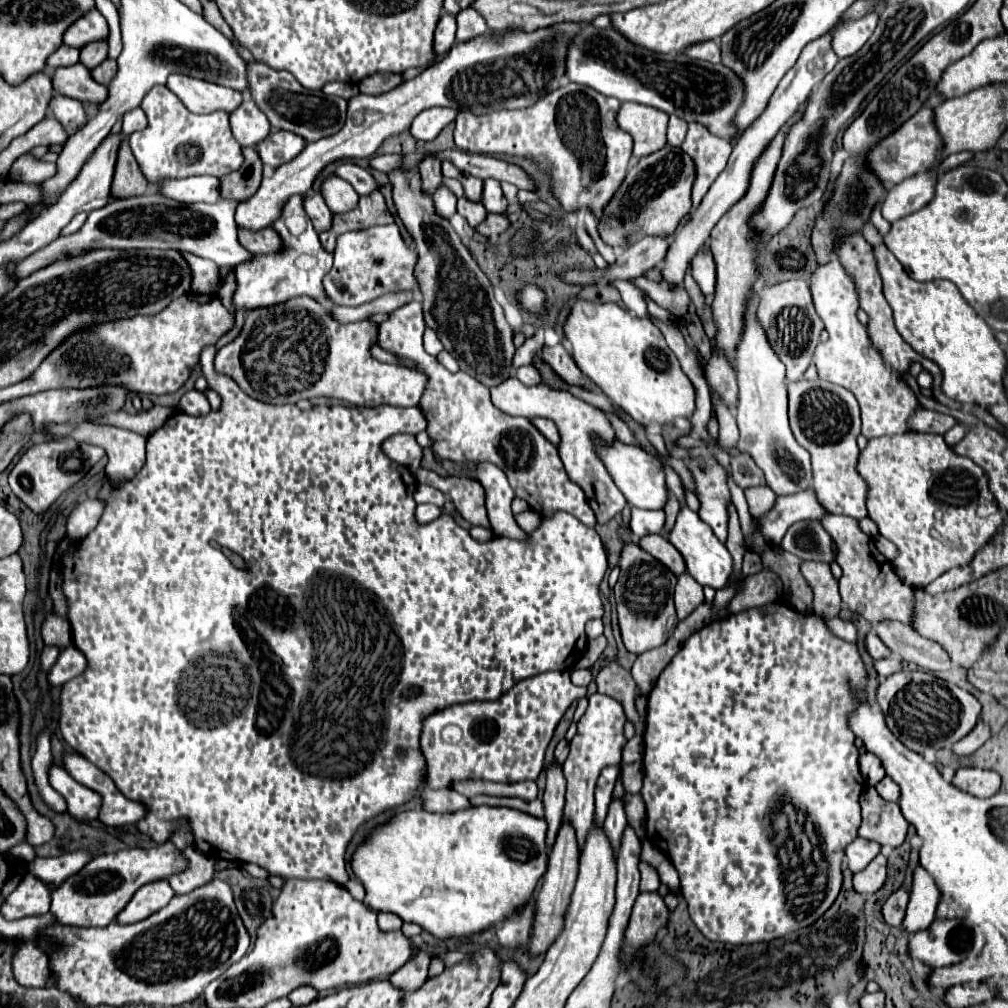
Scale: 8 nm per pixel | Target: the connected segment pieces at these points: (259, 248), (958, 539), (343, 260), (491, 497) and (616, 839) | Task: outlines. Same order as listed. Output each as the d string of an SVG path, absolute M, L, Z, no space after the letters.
M272 227L256 233L238 229L238 233L240 233L240 241L244 241L244 247L254 255L270 255L270 253L280 253L284 249L282 237Z
M904 433L900 437L876 437L860 453L860 475L868 481L868 517L876 521L880 535L890 539L900 555L892 561L898 577L918 589L942 573L968 565L980 547L984 547L1004 525L1006 511L990 491L988 475L968 457L954 455L942 435Z
M396 223L364 229L360 233L344 233L334 251L334 267L324 277L324 287L328 297L336 305L362 305L374 301L386 293L412 291L420 295L420 283L416 279L418 253L414 245L402 239L400 227Z
M480 463L476 471L476 479L486 489L486 507L488 507L488 519L492 521L492 531L500 537L512 537L516 541L526 541L528 533L518 527L512 515L512 509L510 509L514 491L504 471L496 465Z
M620 797L620 799L612 799L612 803L610 803L610 807L608 807L606 821L604 821L604 831L608 833L608 839L612 841L614 853L616 853L618 847L620 847L620 837L622 837L624 827L626 827L624 801L622 801L622 797Z

